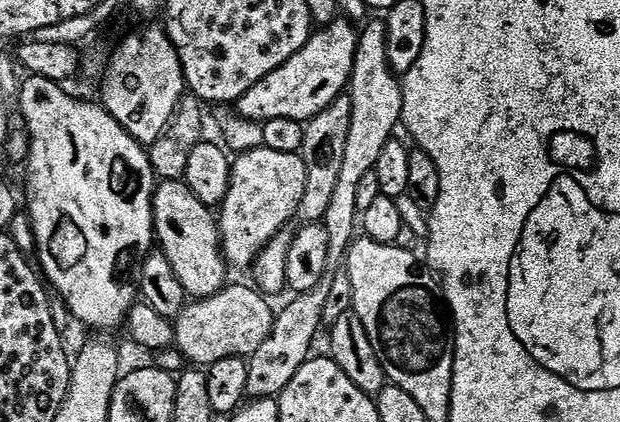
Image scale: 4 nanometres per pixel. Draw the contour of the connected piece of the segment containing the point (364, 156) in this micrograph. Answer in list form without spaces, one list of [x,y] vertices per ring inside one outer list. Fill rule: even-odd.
[[[382,19],[365,25],[359,32],[359,45],[353,58],[349,85],[349,142],[345,142],[345,158],[341,161],[341,175],[337,177],[333,199],[330,200],[329,210],[325,210],[321,221],[329,234],[327,270],[331,274],[338,271],[346,261],[347,250],[357,236],[357,217],[360,215],[357,186],[361,186],[361,178],[365,178],[365,174],[374,172],[385,142],[389,142],[396,135],[395,127],[400,127],[403,119],[403,85],[400,77],[392,72],[387,64],[386,41],[387,26]]]

